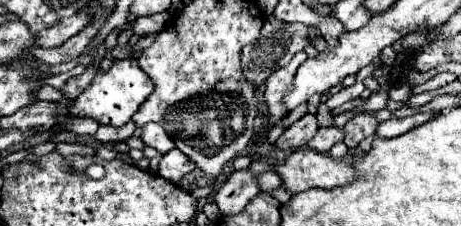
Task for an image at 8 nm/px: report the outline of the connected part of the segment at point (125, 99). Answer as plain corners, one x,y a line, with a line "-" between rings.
113,60
109,70
99,70
93,82
67,106
67,114
75,118
93,118
99,124
107,126
125,126
135,110
147,100
153,92
153,84
147,74
137,66
135,60

